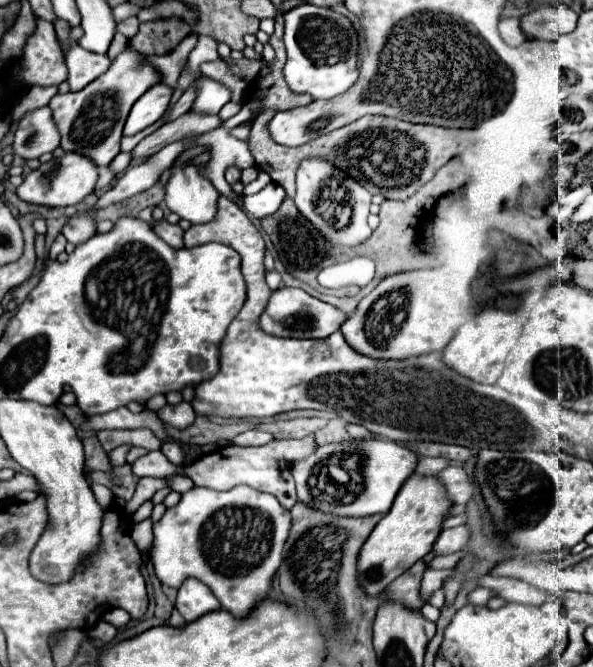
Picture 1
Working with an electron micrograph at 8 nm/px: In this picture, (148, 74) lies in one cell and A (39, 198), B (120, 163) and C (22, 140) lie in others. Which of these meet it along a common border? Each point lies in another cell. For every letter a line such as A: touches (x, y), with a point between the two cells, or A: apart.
A: touches (86, 156)
B: touches (113, 158)
C: touches (53, 119)

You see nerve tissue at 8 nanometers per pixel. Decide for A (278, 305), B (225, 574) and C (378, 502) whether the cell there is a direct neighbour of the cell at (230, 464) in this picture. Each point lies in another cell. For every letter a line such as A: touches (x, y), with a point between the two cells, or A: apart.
A: apart
B: touches (248, 486)
C: touches (293, 476)

